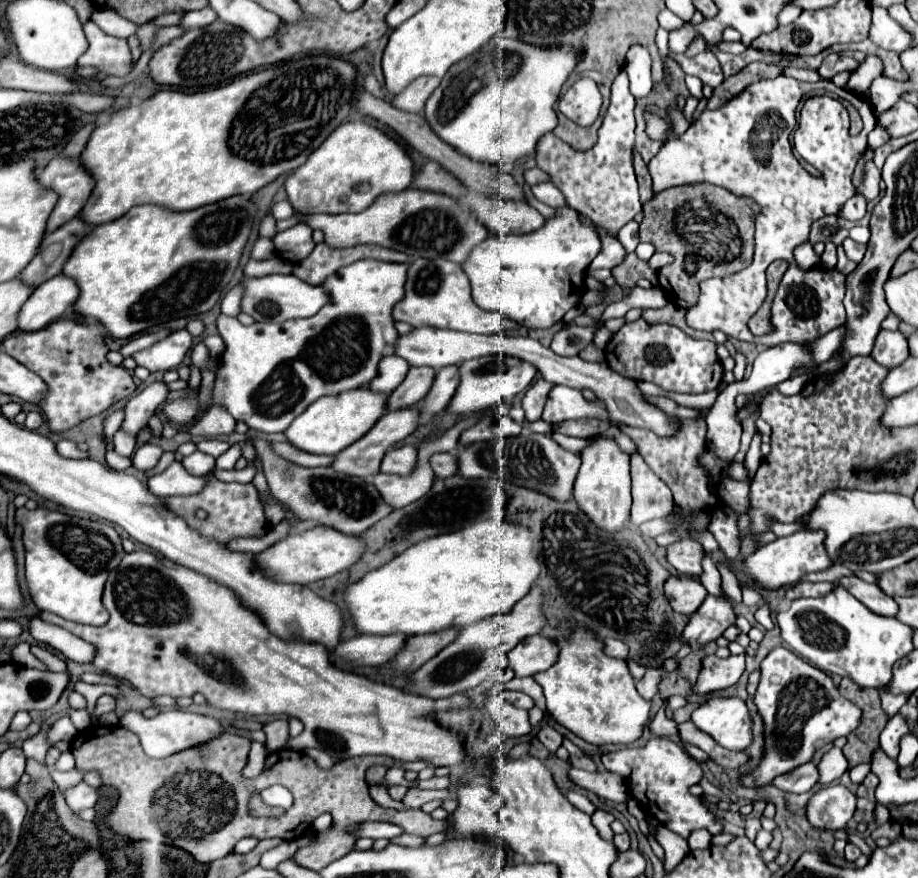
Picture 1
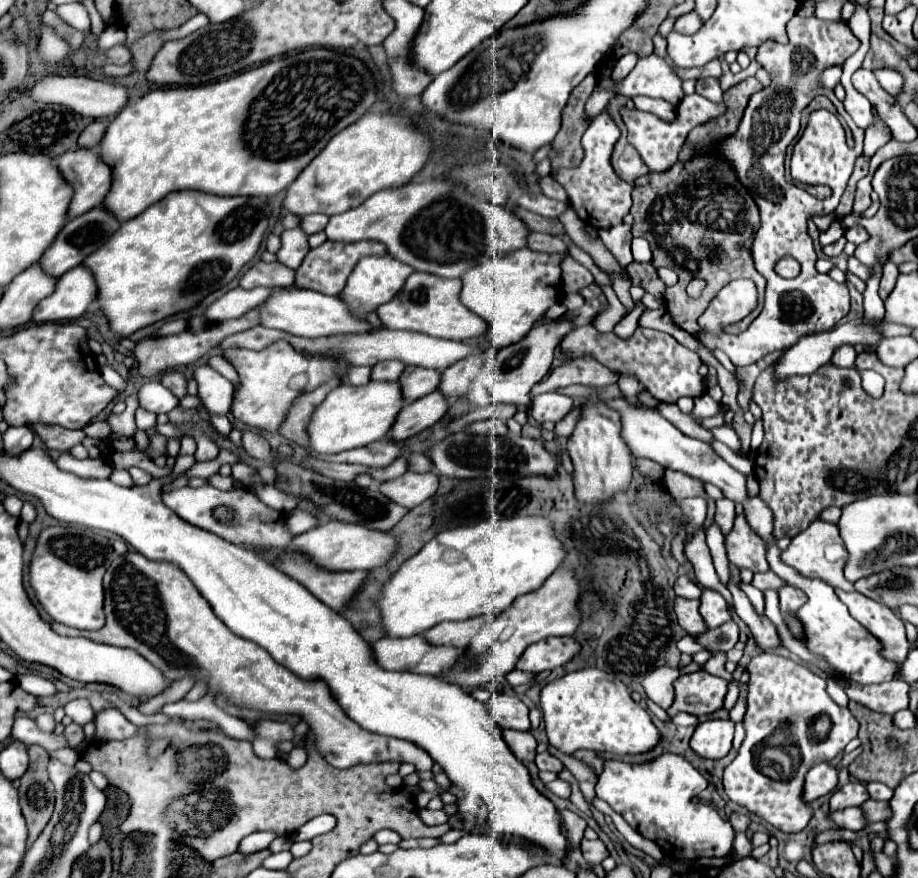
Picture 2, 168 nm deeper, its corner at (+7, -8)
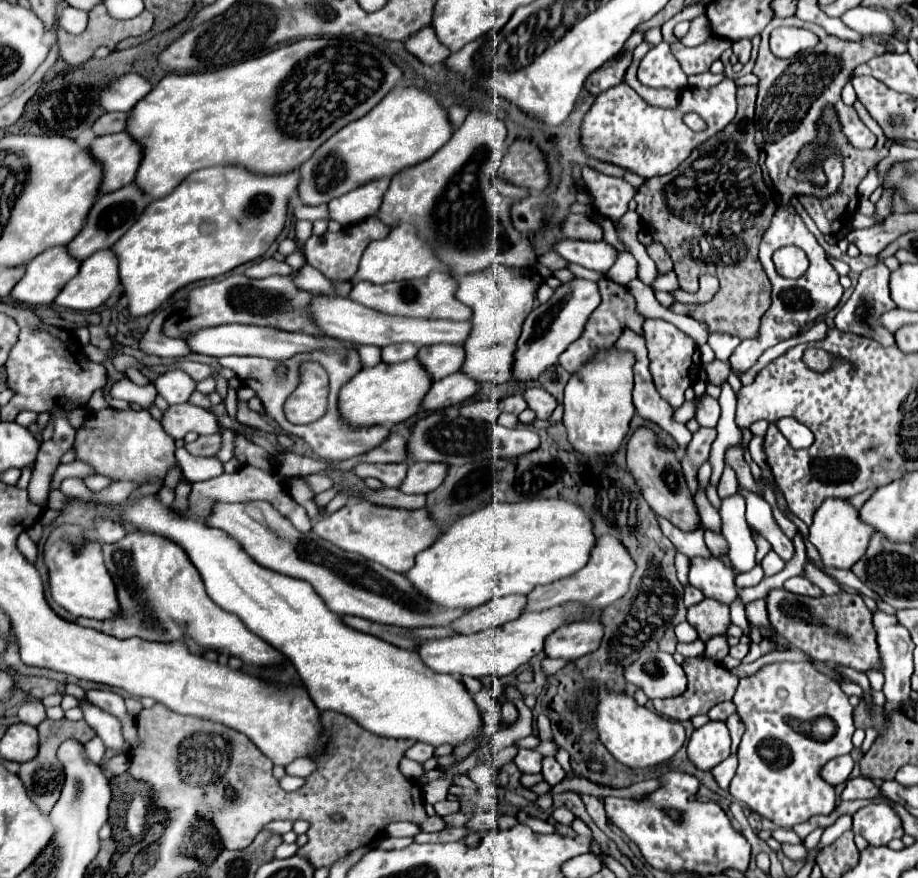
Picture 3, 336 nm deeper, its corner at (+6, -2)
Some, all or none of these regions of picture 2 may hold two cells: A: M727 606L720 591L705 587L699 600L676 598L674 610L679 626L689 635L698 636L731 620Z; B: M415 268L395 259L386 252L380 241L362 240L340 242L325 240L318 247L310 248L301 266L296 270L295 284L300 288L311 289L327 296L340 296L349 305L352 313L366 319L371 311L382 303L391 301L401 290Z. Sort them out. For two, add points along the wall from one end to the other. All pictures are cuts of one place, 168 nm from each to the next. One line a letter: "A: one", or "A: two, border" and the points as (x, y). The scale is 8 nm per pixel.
A: two, border (699, 600), (699, 613), (708, 628)
B: two, border (386, 253), (363, 256), (348, 274), (340, 295)

